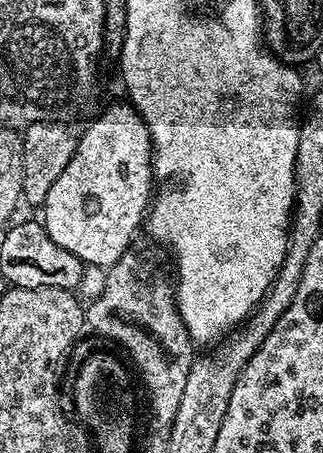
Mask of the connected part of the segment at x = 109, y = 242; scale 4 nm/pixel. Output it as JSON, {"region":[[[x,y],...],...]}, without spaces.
{"region":[[[123,104],[110,106],[97,121],[89,125],[85,133],[79,134],[74,155],[70,163],[66,163],[66,171],[58,175],[42,206],[42,224],[50,239],[54,239],[58,247],[66,247],[70,255],[78,255],[85,266],[107,267],[129,252],[132,237],[139,225],[141,228],[154,193],[152,136],[131,104]]]}

